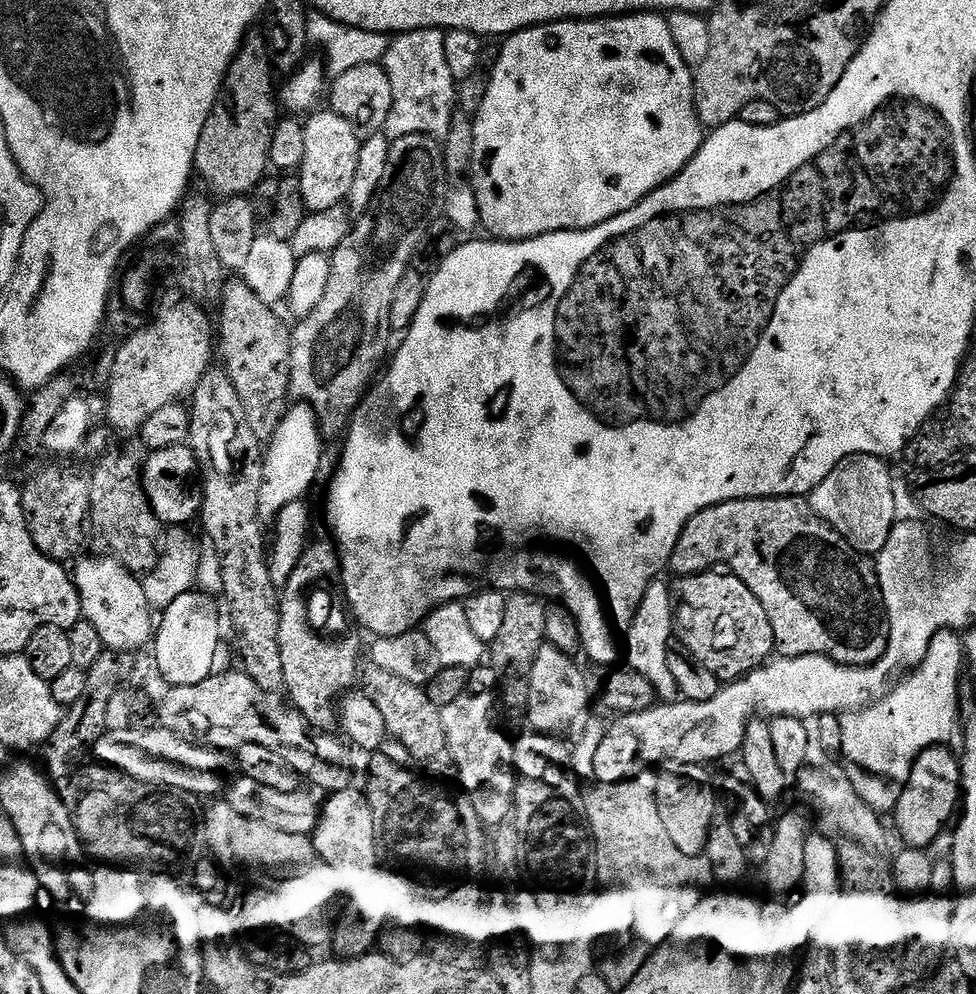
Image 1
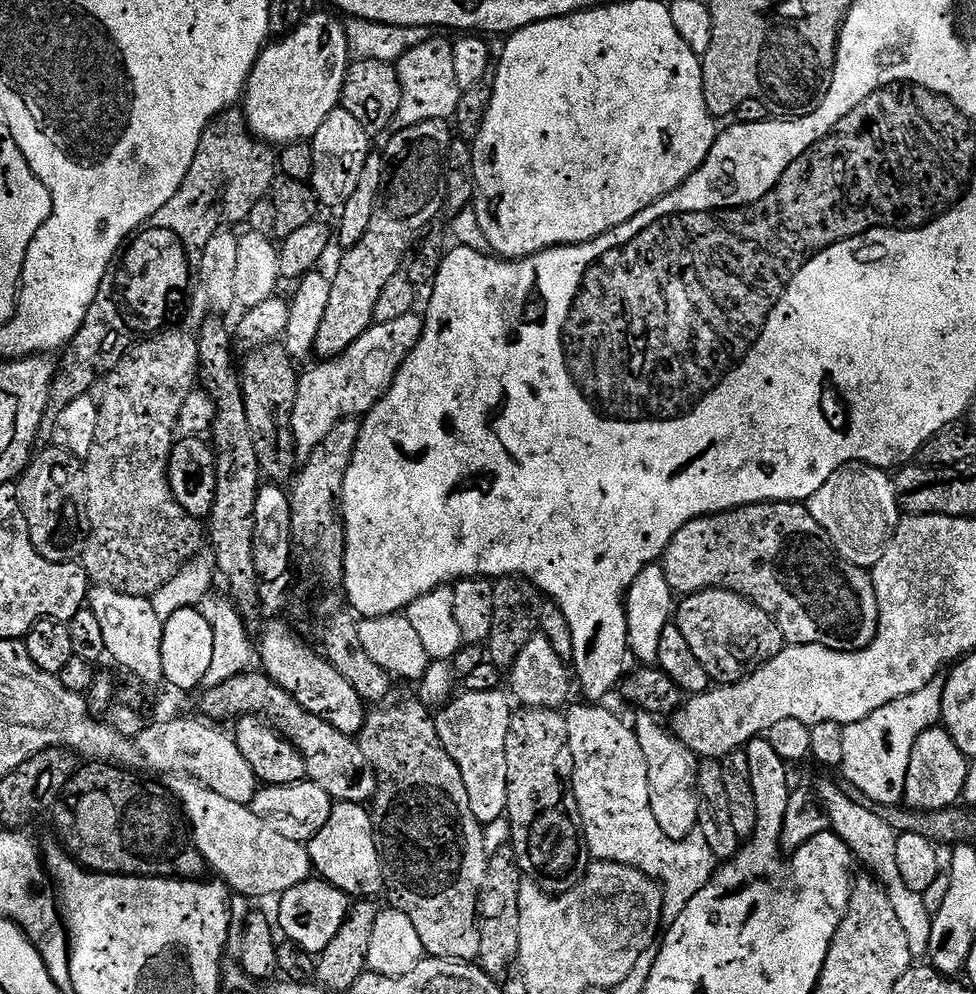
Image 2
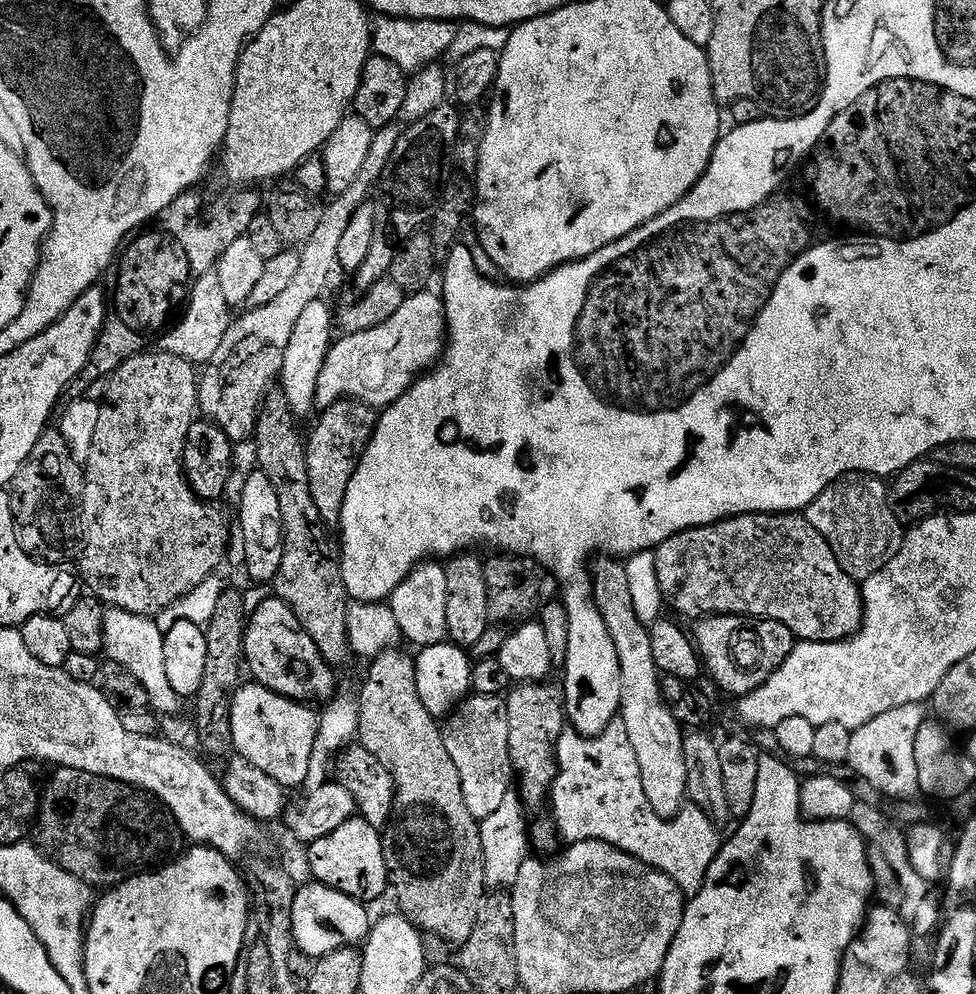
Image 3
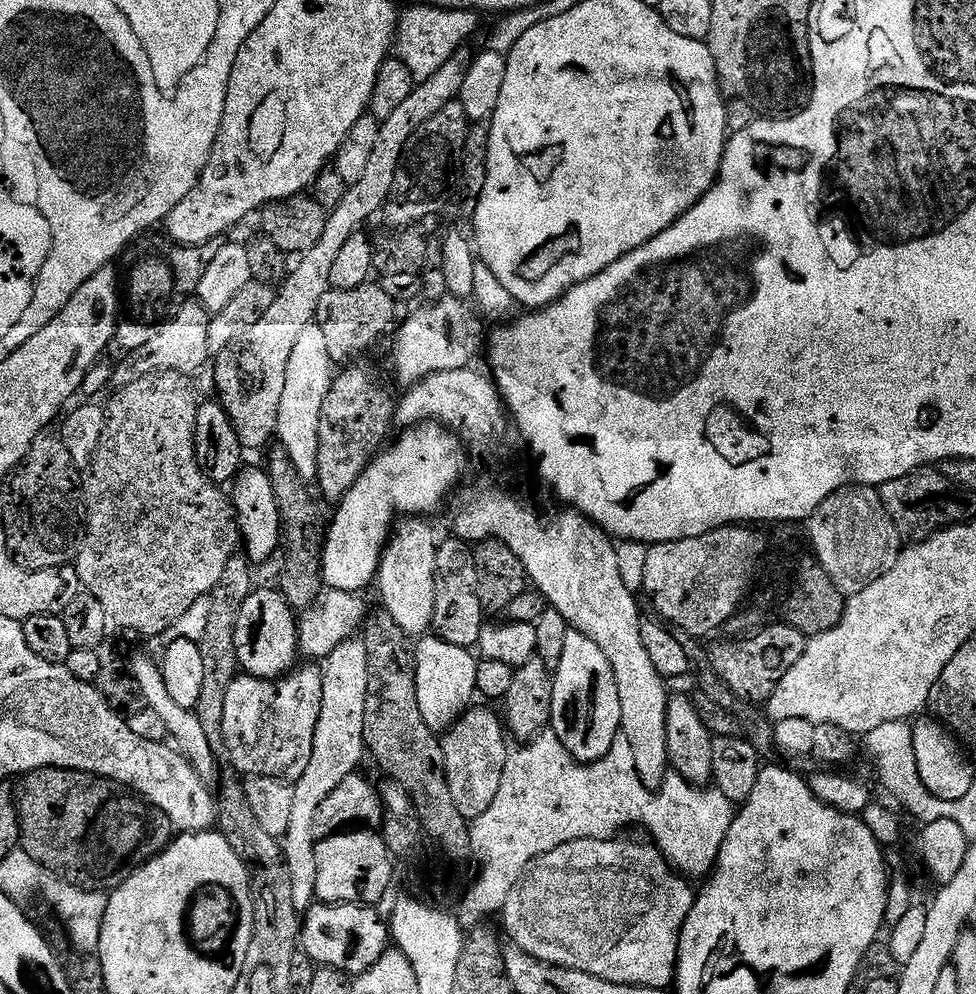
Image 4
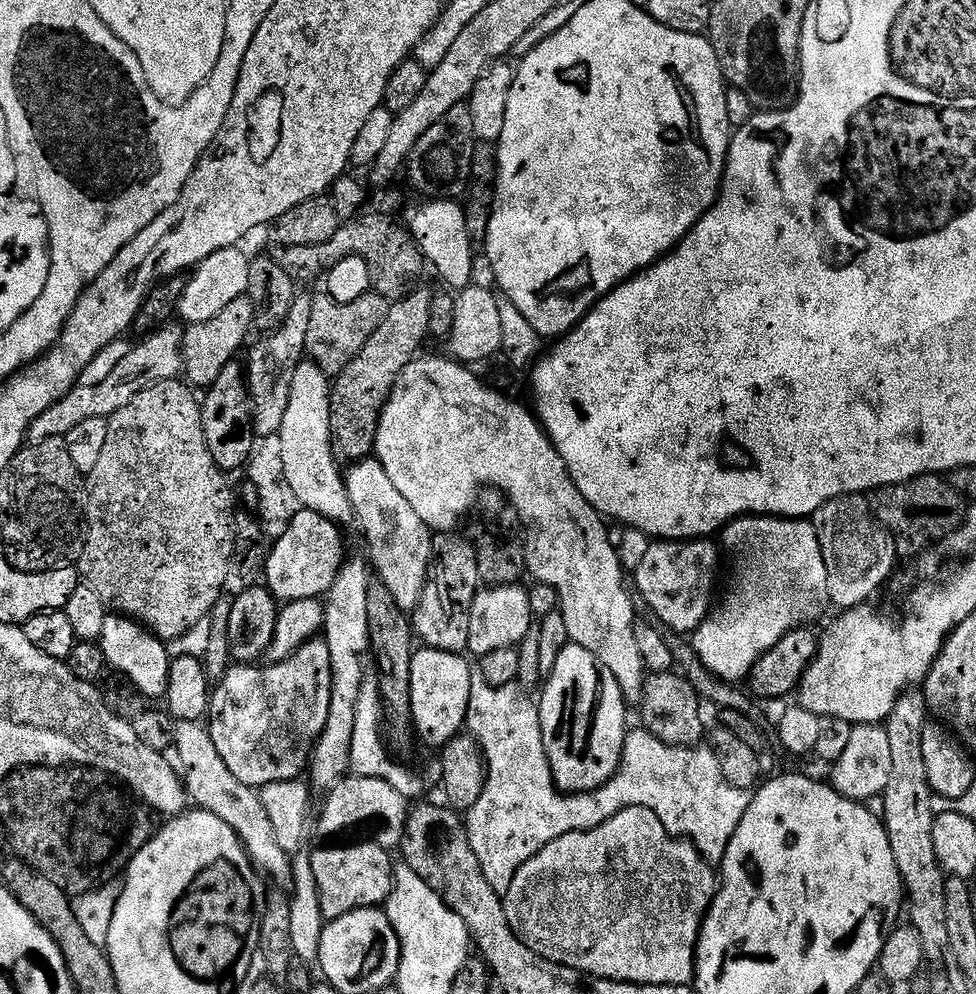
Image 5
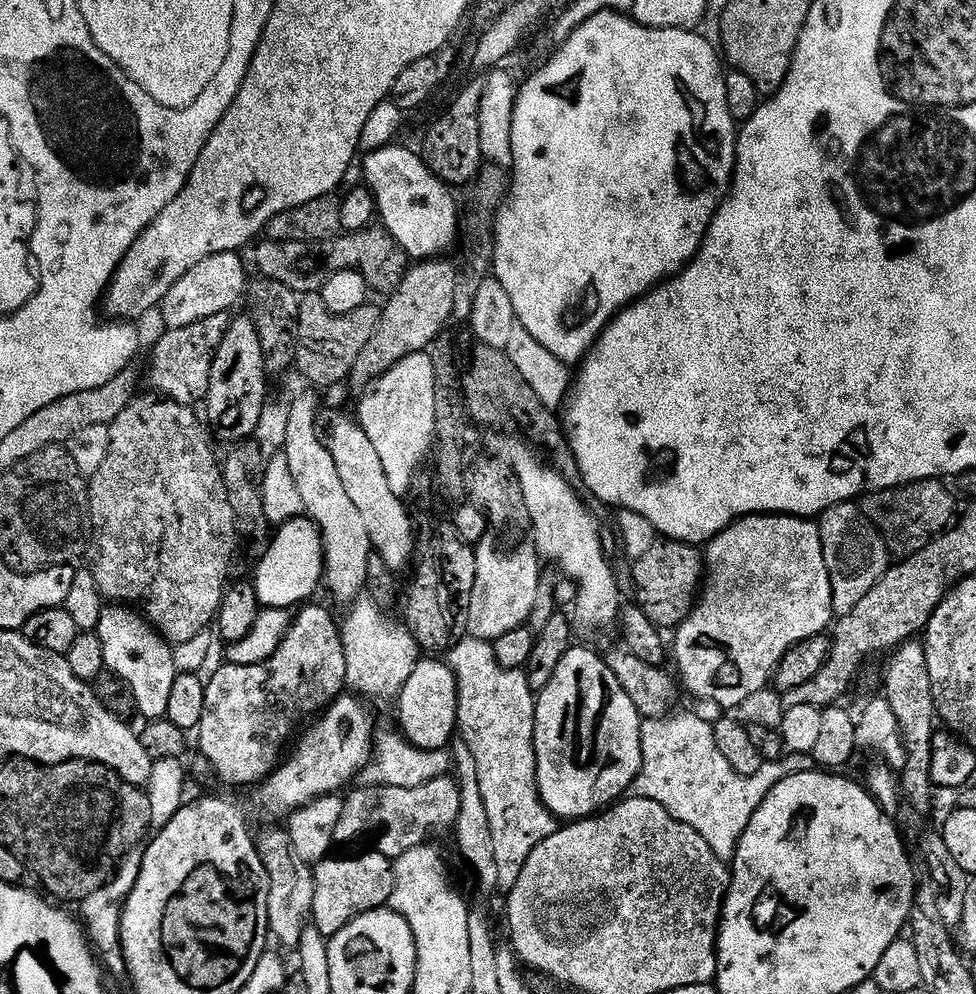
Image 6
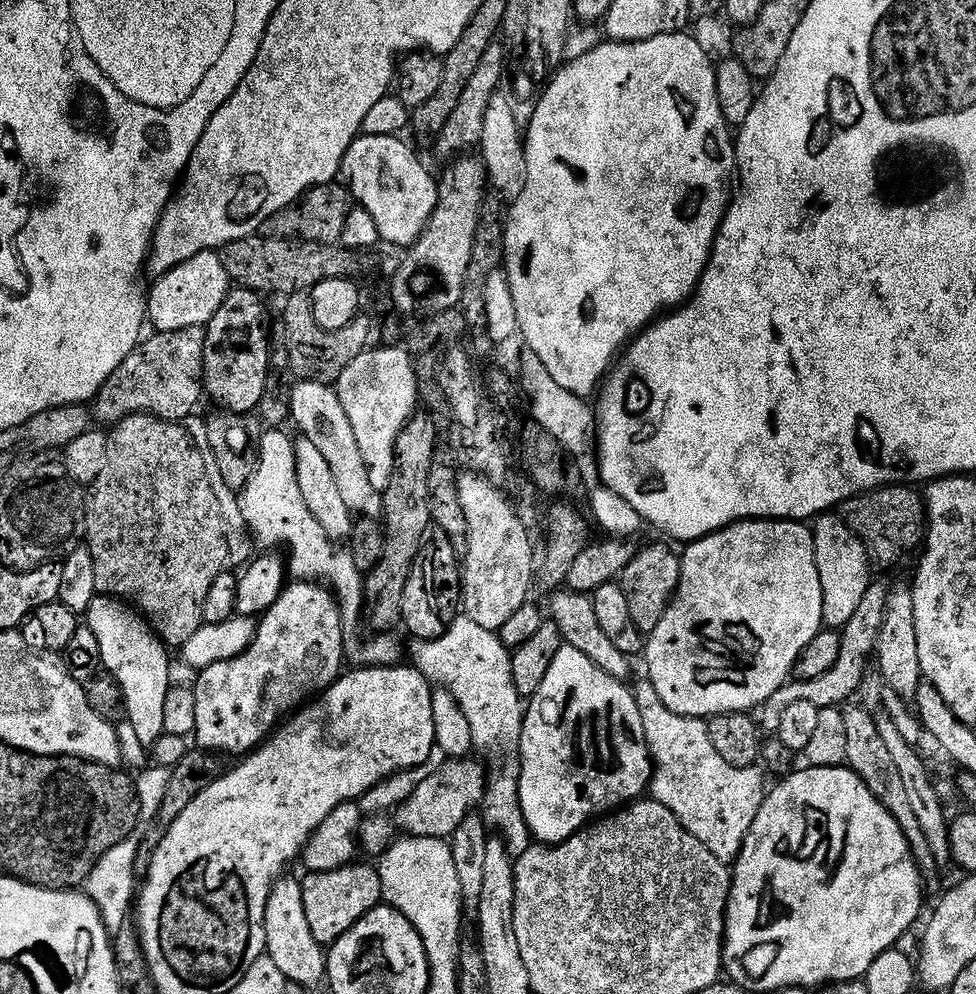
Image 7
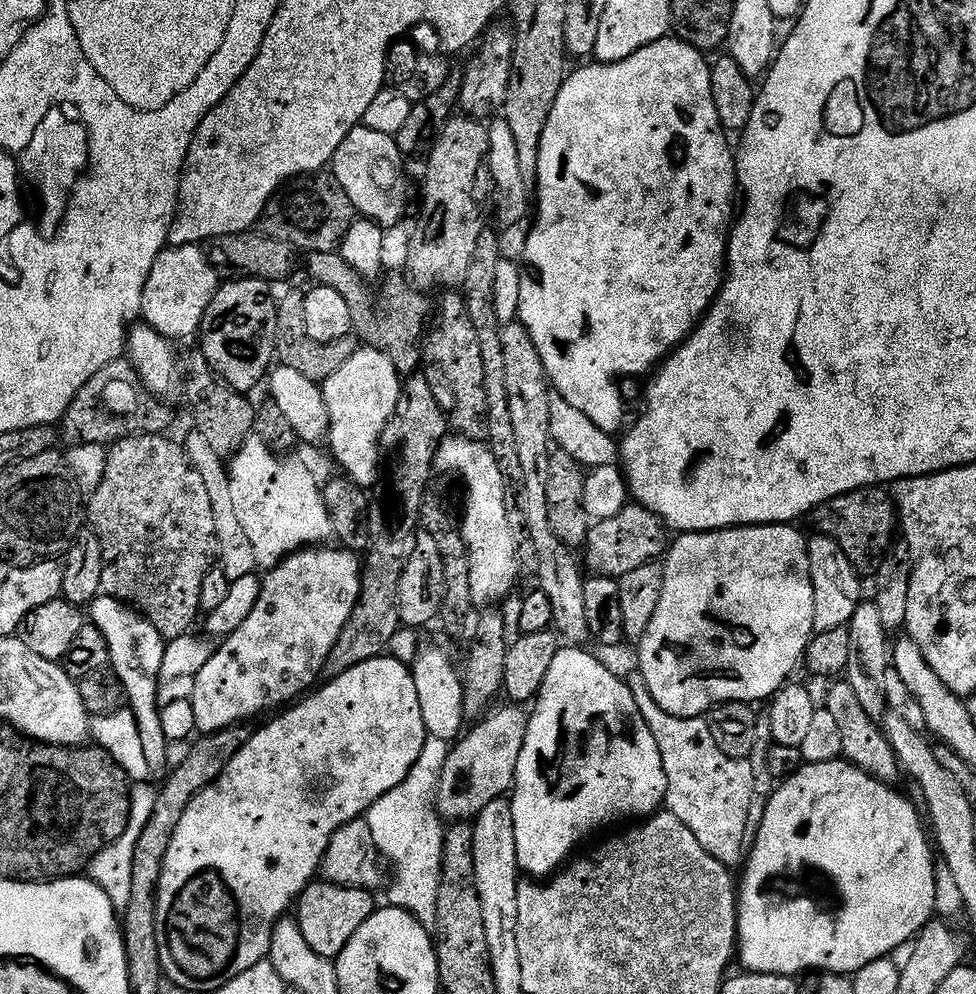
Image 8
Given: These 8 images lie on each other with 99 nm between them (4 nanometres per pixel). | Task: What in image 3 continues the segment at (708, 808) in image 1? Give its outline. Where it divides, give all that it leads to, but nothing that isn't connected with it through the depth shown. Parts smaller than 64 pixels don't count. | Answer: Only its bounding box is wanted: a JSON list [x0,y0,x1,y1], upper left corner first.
[591,558,687,820]

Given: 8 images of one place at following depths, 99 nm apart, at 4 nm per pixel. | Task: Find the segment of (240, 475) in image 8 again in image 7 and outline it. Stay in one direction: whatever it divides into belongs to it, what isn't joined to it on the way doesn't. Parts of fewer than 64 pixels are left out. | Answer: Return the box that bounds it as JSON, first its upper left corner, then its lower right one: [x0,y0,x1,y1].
[240,430,404,667]

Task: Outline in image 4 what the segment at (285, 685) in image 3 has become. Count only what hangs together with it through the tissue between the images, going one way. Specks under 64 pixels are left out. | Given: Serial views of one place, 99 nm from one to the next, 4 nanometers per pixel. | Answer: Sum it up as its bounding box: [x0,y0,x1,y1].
[234,587,300,680]

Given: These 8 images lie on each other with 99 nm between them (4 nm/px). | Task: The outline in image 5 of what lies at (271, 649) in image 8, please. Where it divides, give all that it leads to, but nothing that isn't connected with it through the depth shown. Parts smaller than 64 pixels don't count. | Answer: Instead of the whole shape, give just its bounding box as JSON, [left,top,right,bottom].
[206,638,330,790]

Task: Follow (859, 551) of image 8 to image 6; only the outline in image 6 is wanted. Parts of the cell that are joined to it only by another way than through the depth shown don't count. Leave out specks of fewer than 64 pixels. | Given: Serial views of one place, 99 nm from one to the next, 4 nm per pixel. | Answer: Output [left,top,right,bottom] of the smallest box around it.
[859,480,958,557]

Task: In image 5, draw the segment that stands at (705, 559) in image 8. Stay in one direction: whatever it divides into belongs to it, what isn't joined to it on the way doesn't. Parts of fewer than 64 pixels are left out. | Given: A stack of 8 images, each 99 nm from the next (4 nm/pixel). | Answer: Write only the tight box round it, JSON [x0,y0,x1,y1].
[690,516,830,682]

